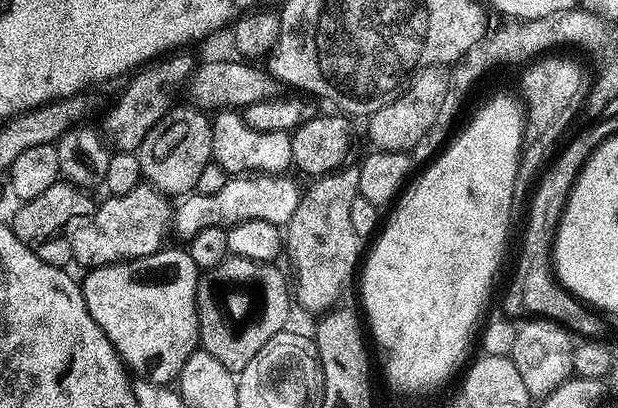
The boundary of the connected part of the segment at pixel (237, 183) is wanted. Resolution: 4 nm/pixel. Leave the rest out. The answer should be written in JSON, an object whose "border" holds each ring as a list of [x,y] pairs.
{"border":[[[253,174],[251,176],[232,176],[222,189],[213,194],[195,192],[181,197],[174,206],[174,230],[181,240],[198,236],[202,228],[215,226],[229,227],[246,220],[270,220],[270,224],[281,228],[287,227],[294,208],[300,203],[301,187],[296,187],[288,176],[271,174]]]}

